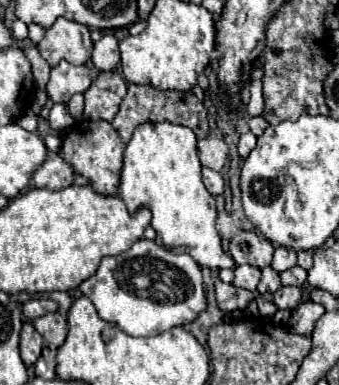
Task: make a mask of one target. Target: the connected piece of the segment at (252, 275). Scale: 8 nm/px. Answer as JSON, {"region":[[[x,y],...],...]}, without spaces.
{"region":[[[248,264],[236,266],[234,280],[232,280],[234,286],[250,290],[250,292],[256,292],[258,282],[260,282],[260,268],[254,268],[254,266],[248,266]]]}

